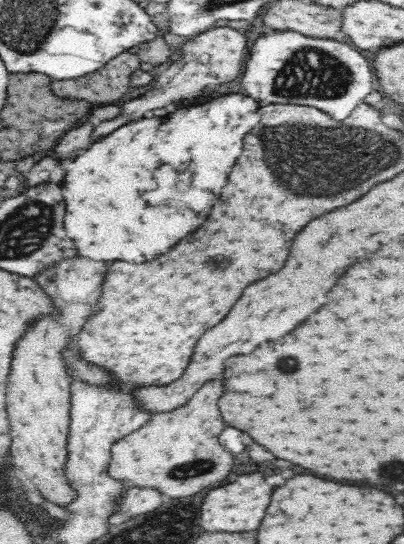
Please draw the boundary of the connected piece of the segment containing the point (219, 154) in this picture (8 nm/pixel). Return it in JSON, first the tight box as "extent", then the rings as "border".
{"extent":[60,95,260,263],"border":[[[224,95],[206,105],[178,109],[168,117],[142,119],[119,127],[106,135],[104,141],[91,143],[74,161],[61,161],[66,173],[60,183],[66,205],[64,229],[78,253],[96,261],[146,263],[162,257],[202,227],[220,199],[220,193],[204,191],[224,189],[226,175],[242,151],[244,135],[260,119],[256,109],[258,101],[246,95]]]}

